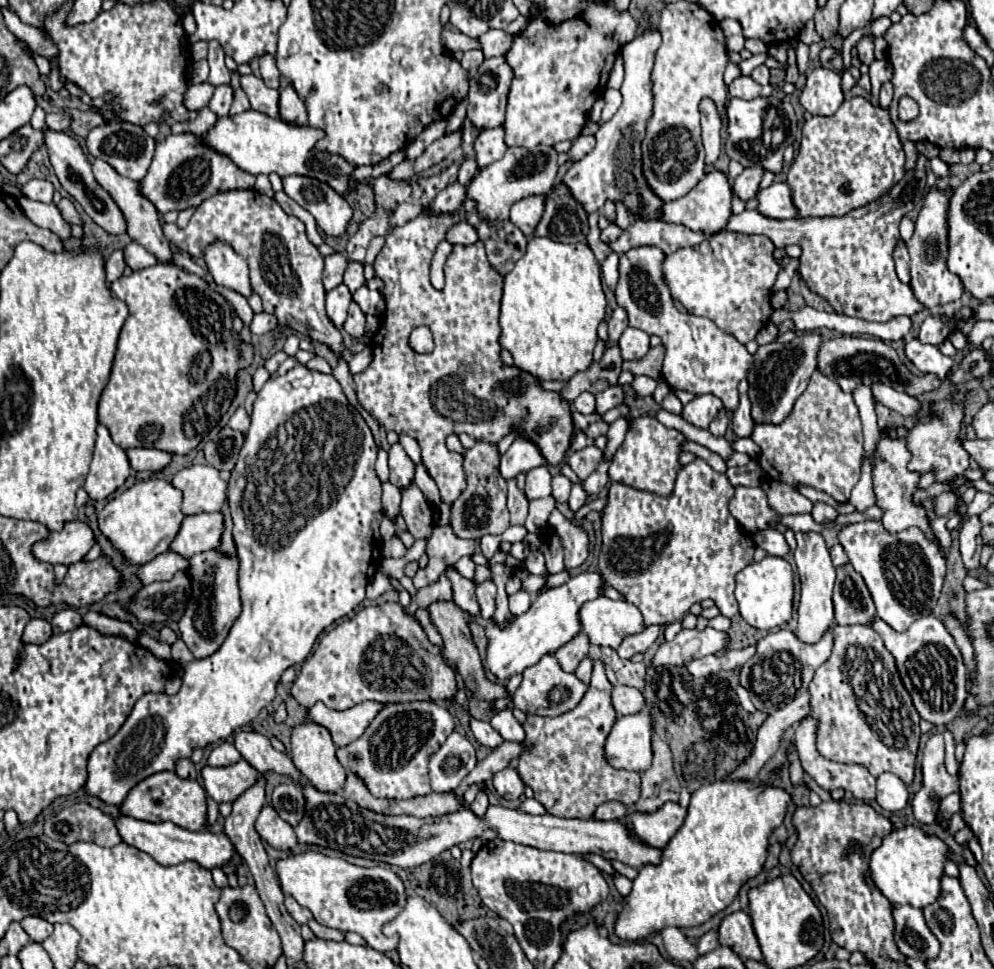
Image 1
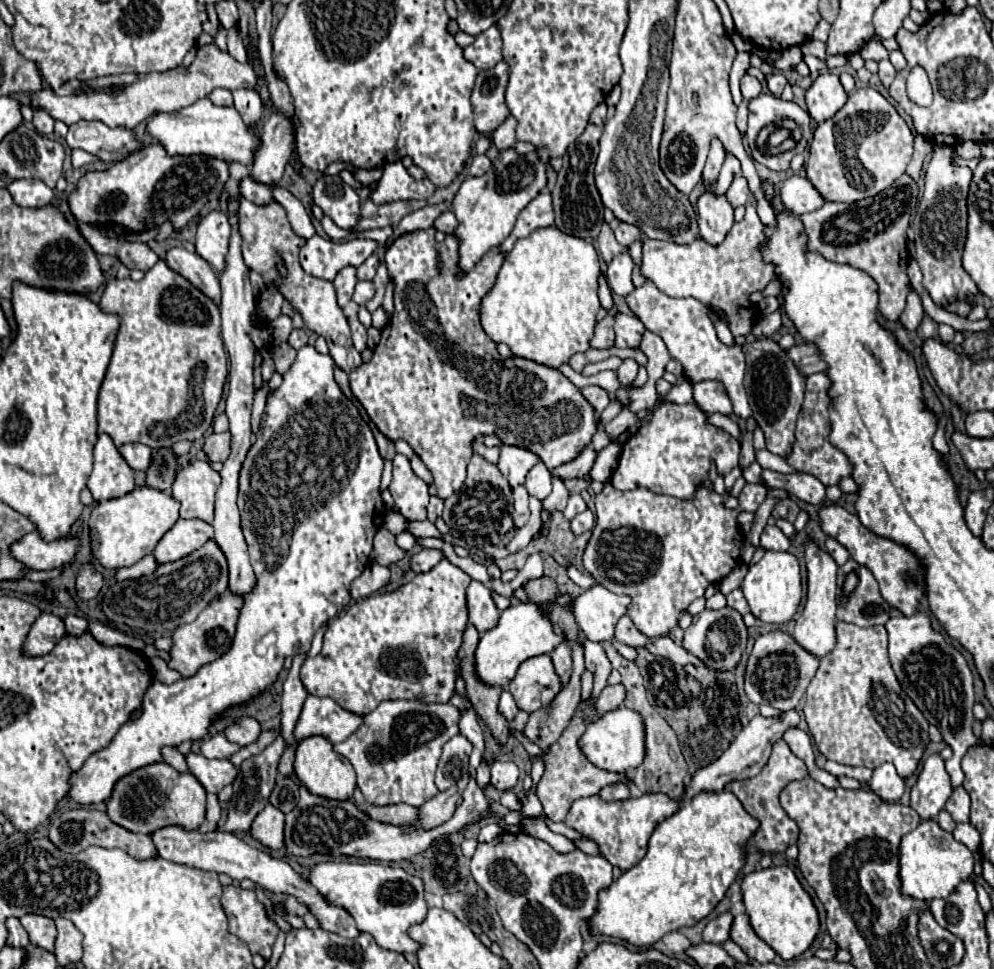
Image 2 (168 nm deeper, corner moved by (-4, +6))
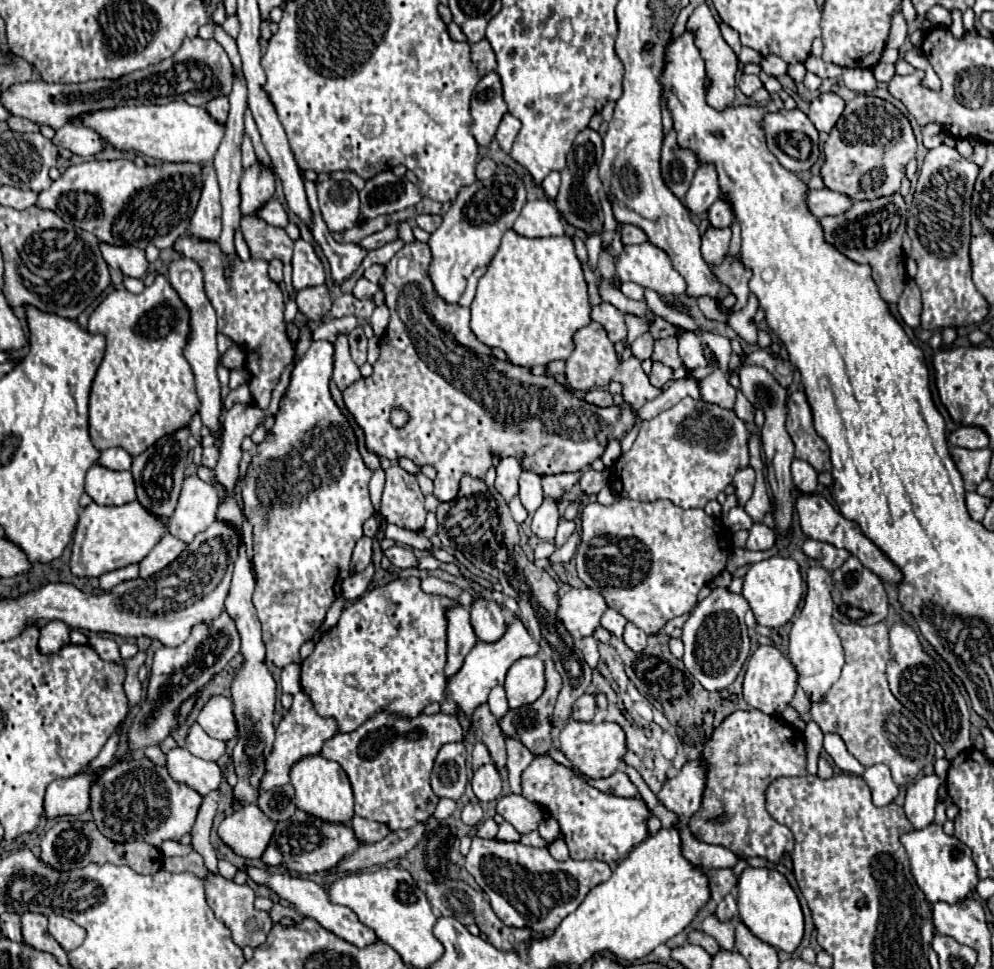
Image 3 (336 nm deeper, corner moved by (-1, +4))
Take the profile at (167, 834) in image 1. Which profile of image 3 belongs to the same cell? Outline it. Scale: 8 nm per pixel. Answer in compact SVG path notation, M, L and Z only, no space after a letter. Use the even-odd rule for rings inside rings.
M244 866L244 868L242 868L242 872L244 872L250 880L254 880L256 884L270 888L270 890L272 890L272 892L274 892L280 900L290 902L290 904L292 904L292 906L294 906L294 908L296 908L302 916L316 920L322 928L326 928L326 930L334 932L334 934L336 934L336 936L340 936L342 940L346 940L346 942L350 942L350 944L354 944L354 946L358 946L358 948L368 946L370 942L374 942L374 940L376 940L374 932L372 932L370 928L362 926L362 924L358 922L356 914L354 914L350 908L328 902L324 888L322 888L322 886L318 886L316 882L306 880L306 878L300 878L300 876L290 876L290 874L282 874L282 872L272 872L270 868L258 868L258 866Z

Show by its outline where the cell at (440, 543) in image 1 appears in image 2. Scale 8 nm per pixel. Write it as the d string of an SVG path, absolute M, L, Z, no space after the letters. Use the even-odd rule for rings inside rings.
M421 550L421 552L415 552L409 556L409 564L411 564L411 570L415 574L421 574L421 572L429 572L433 566L437 566L439 562L443 560L443 554L439 550Z

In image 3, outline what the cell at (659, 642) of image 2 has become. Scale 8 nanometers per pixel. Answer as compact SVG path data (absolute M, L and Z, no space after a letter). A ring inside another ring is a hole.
M626 624L626 630L624 630L624 642L636 652L640 654L644 648L646 648L646 634L642 634L642 630L638 630L634 624Z

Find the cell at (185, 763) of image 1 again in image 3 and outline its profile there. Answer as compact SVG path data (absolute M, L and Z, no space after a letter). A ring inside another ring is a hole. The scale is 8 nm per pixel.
M148 746L146 750L144 750L144 756L148 756L154 764L158 764L158 766L164 766L166 764L166 754L160 750L160 746Z

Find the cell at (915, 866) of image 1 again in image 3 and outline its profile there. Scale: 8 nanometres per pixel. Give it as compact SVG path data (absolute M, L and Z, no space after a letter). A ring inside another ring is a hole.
M930 824L922 830L912 830L902 836L902 844L908 854L910 872L918 884L918 888L926 894L928 902L948 902L954 904L966 898L978 884L976 866L972 862L972 852L966 844L958 842L956 836L944 834L942 826Z

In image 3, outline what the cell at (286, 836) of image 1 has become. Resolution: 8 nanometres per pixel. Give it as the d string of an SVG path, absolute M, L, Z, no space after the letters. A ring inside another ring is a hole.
M254 804L224 818L218 834L236 854L244 858L260 858L274 834L274 828L276 822Z

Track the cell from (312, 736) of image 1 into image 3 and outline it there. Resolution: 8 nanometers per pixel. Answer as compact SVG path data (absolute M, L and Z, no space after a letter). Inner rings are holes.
M320 754L306 756L290 768L290 780L296 790L296 806L300 810L306 810L308 814L314 814L318 818L326 818L328 822L348 824L354 816L354 794L350 788L350 780L336 762L326 760Z

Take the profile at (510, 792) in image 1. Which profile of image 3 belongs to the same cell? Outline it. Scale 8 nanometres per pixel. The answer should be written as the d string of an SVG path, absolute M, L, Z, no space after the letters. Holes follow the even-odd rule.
M492 762L474 772L472 790L482 802L490 802L490 800L496 800L500 796L500 792L502 792L502 776L500 776L498 768Z

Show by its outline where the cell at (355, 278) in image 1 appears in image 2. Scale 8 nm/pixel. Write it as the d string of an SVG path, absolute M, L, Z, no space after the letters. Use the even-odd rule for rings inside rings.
M377 254L369 256L369 258L357 268L357 278L359 278L359 280L373 280L373 278L375 278L375 270L377 270L377 266L379 266L379 258L377 258Z

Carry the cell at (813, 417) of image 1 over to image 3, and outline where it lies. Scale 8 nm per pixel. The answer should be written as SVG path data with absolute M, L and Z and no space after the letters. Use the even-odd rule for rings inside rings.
M798 388L788 398L786 430L794 440L794 446L796 446L794 456L798 460L806 460L808 464L814 466L816 472L830 472L832 470L830 450L828 450L826 442L814 430L812 408L810 408L806 392L802 388Z

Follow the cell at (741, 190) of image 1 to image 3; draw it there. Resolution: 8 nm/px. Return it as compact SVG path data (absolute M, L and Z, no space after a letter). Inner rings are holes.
M720 196L720 198L710 206L710 210L708 210L708 220L710 220L710 224L716 226L716 228L726 228L726 226L730 226L730 224L734 222L732 204L730 204L724 196Z

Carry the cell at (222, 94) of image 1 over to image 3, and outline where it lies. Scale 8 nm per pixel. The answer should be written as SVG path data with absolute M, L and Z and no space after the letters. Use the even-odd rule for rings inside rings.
M218 96L206 104L206 110L210 112L212 118L218 118L218 122L226 122L226 114L230 110L228 96Z

